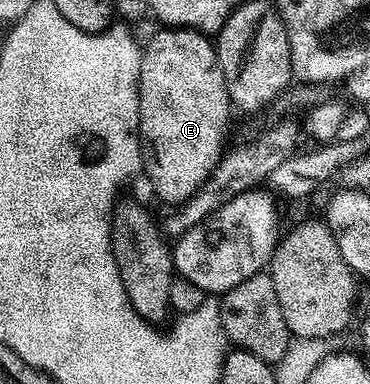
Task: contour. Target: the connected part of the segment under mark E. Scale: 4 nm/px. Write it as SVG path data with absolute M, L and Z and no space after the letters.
M161 27L158 30L158 33L149 42L144 42L141 51L141 70L139 71L139 83L137 84L137 90L139 91L139 127L137 132L141 135L141 164L144 176L149 176L149 181L153 184L154 191L163 200L170 201L170 206L177 207L196 195L197 190L205 184L205 180L213 174L213 168L221 162L221 158L227 149L225 132L229 129L231 102L223 79L223 71L219 67L217 46L206 34L199 33L196 29L179 29L176 27Z

